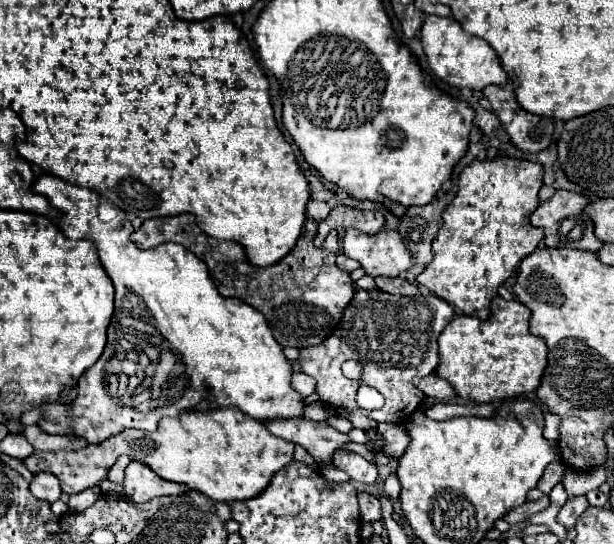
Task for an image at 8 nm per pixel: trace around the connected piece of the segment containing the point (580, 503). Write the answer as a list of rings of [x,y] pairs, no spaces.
[[[579,496],[579,498],[571,498],[567,500],[567,504],[561,508],[561,512],[557,514],[557,522],[565,528],[575,528],[575,522],[577,518],[583,514],[583,510],[589,506],[587,498],[585,496]]]

